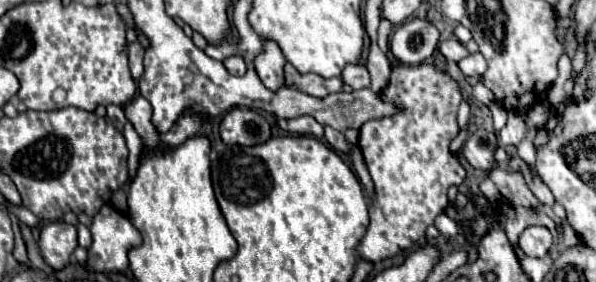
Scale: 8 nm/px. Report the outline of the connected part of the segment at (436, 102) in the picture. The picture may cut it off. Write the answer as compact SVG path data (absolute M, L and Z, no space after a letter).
M398 64L392 68L390 84L382 90L382 98L394 102L402 108L402 112L382 118L382 120L370 120L360 128L358 146L364 156L364 162L368 166L368 172L374 182L374 194L370 198L370 226L356 246L356 254L366 262L380 262L384 258L392 258L402 250L408 250L412 244L416 244L420 238L424 238L426 228L434 222L434 218L446 210L448 198L446 192L450 186L460 186L466 178L466 172L458 158L454 158L448 150L448 144L452 138L458 136L458 124L456 114L460 106L460 88L458 84L444 72L438 72L430 64L418 64L418 66L404 66Z

